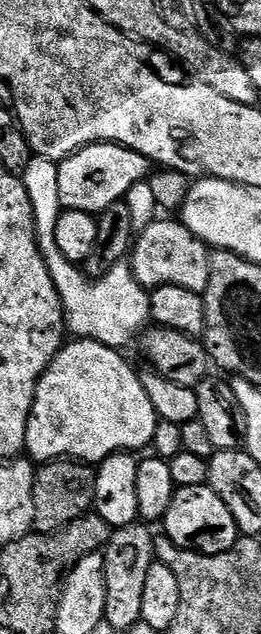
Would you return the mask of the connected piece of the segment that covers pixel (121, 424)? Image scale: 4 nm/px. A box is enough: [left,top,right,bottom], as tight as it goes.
[26,339,158,463]

